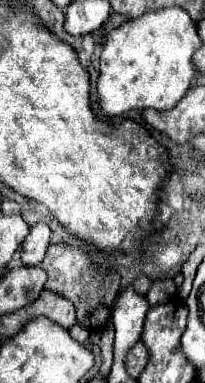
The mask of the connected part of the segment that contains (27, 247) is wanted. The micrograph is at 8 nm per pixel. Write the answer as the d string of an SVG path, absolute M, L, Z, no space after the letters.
M46 224L32 226L30 234L26 236L26 240L22 244L22 252L20 252L22 262L26 266L38 266L46 254L48 240L50 240L50 228Z

